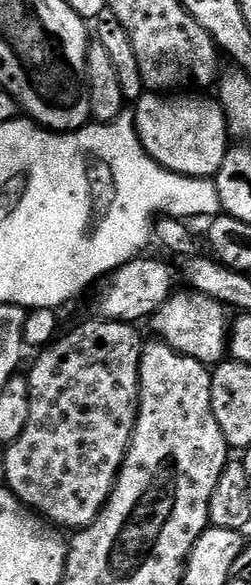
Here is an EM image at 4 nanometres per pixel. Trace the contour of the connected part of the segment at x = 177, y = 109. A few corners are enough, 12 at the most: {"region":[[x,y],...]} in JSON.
{"region":[[136,98],[141,145],[165,169],[216,178],[231,148],[220,101]]}

